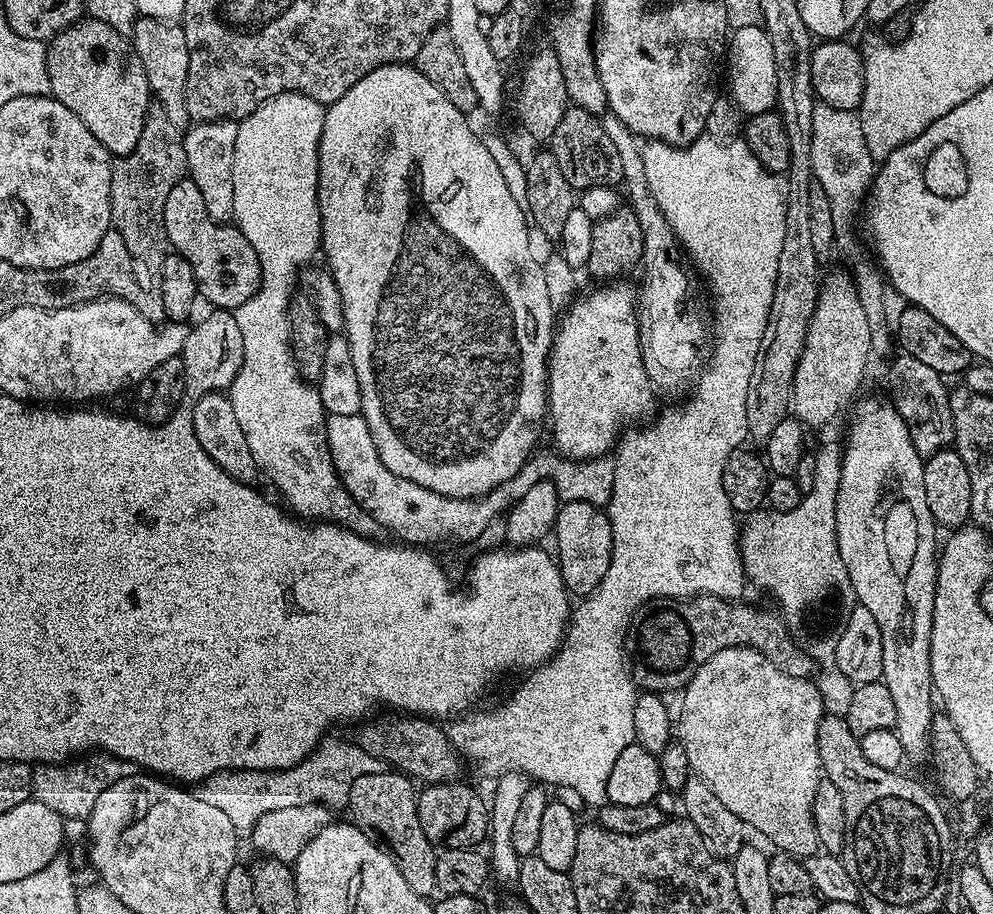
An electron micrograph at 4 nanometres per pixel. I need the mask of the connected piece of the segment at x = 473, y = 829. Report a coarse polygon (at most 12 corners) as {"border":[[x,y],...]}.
{"border":[[429,784],[416,805],[433,846],[476,848],[490,808],[468,784]]}

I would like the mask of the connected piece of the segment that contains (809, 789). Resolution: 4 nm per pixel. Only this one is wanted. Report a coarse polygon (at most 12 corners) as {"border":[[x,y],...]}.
{"border":[[753,648],[682,689],[688,767],[781,852],[817,855],[826,704]]}

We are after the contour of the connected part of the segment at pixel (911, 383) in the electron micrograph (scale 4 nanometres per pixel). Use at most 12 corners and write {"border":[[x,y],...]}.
{"border":[[891,357],[890,399],[918,454],[953,443],[945,377]]}

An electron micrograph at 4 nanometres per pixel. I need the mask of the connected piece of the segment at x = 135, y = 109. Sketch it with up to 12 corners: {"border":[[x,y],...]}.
{"border":[[81,18],[47,41],[51,95],[113,157],[150,105],[131,39]]}

